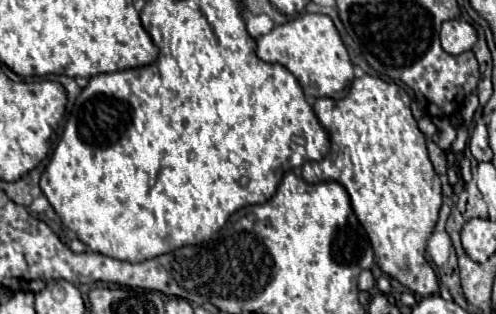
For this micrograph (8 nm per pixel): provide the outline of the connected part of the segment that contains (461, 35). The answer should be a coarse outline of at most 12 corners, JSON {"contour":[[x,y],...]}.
{"contour":[[465,20],[441,28],[441,46],[461,54],[477,44],[477,30]]}

